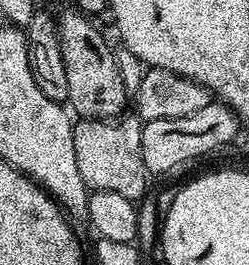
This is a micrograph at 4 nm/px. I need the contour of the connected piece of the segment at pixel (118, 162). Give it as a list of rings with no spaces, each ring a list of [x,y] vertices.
[[[119,116],[111,120],[102,118],[80,118],[72,127],[74,132],[74,160],[78,160],[78,172],[87,184],[89,191],[118,192],[118,196],[126,196],[133,200],[148,190],[150,175],[146,164],[142,160],[142,122],[139,117]]]

